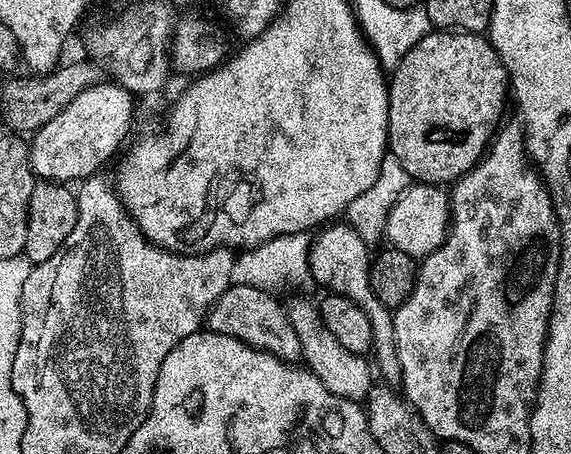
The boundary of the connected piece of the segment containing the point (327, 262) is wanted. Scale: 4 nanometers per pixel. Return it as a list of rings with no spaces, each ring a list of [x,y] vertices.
[[[332,222],[325,225],[316,235],[309,245],[308,250],[308,269],[311,279],[315,280],[329,293],[346,296],[347,299],[354,301],[358,304],[366,316],[370,319],[371,338],[372,338],[372,358],[377,370],[377,373],[382,374],[381,378],[385,383],[396,384],[399,383],[401,378],[401,362],[398,360],[396,345],[394,344],[394,324],[393,324],[393,311],[386,305],[382,304],[374,295],[373,286],[370,284],[369,272],[371,270],[371,253],[368,243],[347,222]]]

